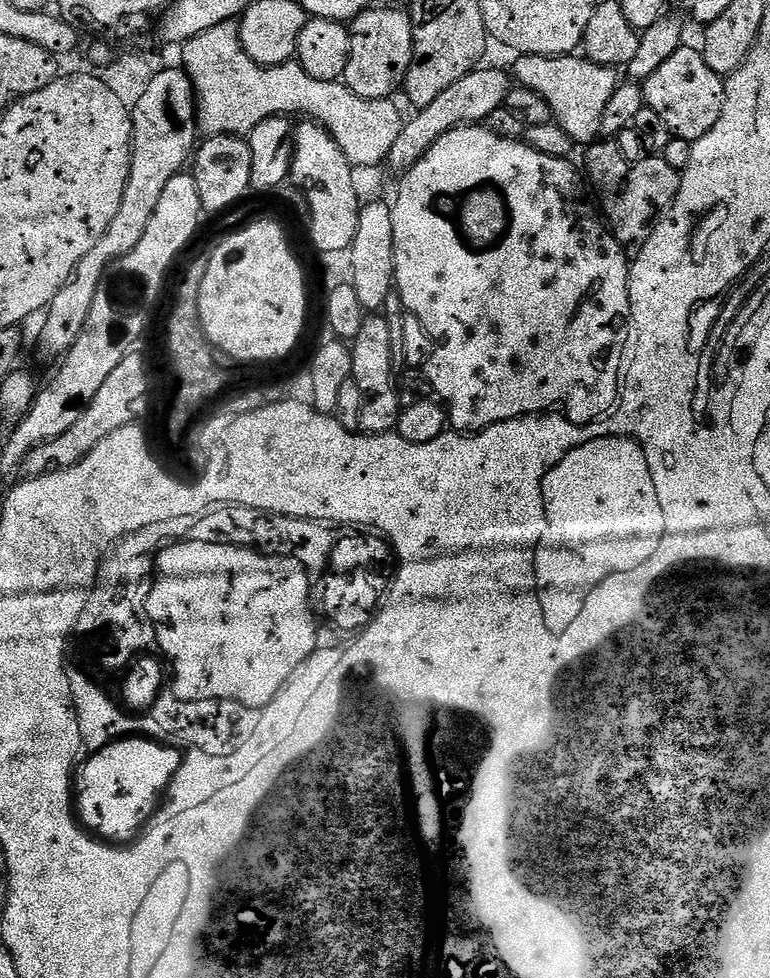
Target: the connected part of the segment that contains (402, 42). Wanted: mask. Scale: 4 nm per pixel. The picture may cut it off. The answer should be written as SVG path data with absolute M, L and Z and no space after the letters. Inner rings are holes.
M377 6L359 12L351 21L350 54L342 80L358 98L389 99L403 85L411 65L412 18L405 9Z

